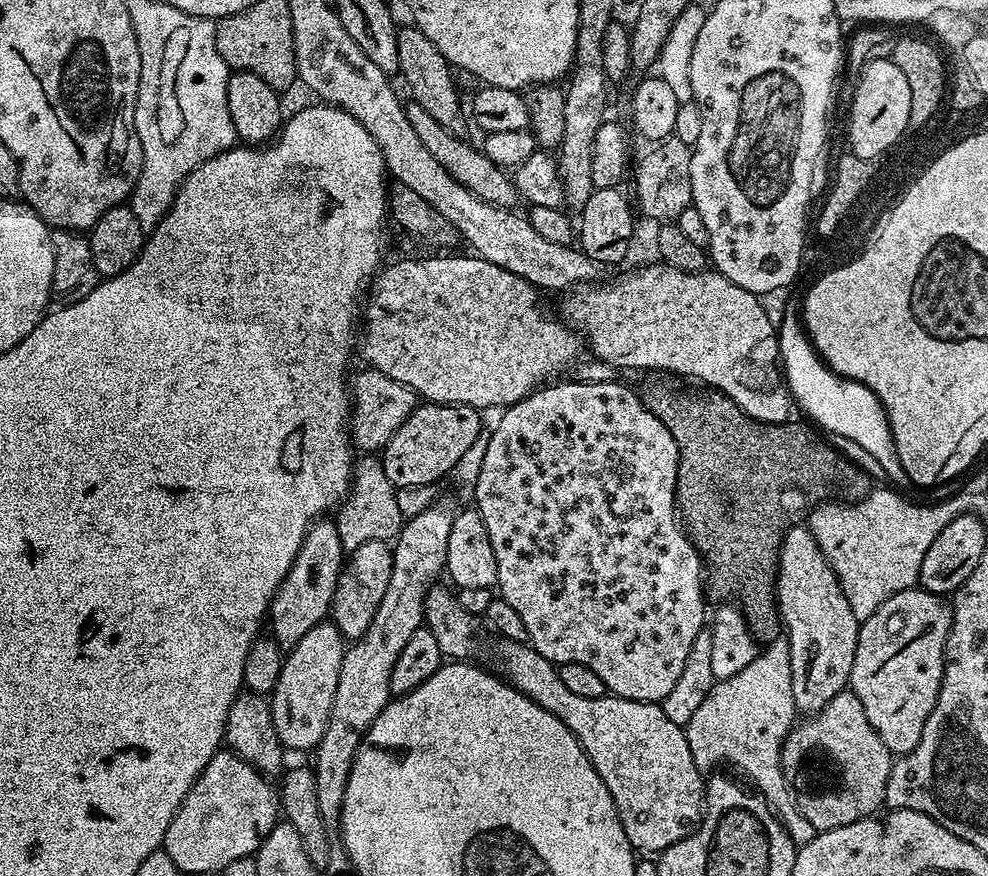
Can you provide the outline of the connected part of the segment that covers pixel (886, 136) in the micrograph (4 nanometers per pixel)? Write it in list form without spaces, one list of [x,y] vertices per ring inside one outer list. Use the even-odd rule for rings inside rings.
[[[891,58],[868,62],[854,85],[856,93],[852,96],[855,112],[848,116],[848,132],[846,139],[856,141],[860,155],[874,155],[874,150],[886,147],[891,138],[898,135],[900,127],[907,117],[908,82],[906,74],[898,70]]]

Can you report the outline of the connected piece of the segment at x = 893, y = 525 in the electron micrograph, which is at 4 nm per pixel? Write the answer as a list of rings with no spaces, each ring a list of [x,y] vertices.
[[[891,487],[872,490],[867,496],[857,500],[856,503],[821,502],[809,511],[806,517],[806,527],[823,550],[824,557],[832,565],[836,576],[840,579],[842,590],[850,602],[850,610],[854,610],[857,620],[863,622],[870,618],[894,594],[907,588],[917,587],[922,570],[922,558],[926,558],[926,550],[942,534],[942,530],[954,517],[961,515],[968,504],[964,496],[956,496],[945,504],[936,504],[927,508],[924,504],[911,504],[903,500]]]

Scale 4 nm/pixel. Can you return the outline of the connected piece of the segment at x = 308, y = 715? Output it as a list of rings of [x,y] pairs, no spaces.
[[[321,622],[311,628],[283,657],[278,682],[270,694],[274,730],[285,749],[315,749],[322,734],[326,734],[326,722],[334,702],[334,690],[338,690],[338,674],[346,651],[346,639],[332,622]]]

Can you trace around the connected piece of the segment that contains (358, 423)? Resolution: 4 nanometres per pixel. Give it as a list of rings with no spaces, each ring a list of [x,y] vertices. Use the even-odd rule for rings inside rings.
[[[365,367],[363,371],[350,380],[350,440],[359,451],[361,448],[361,453],[376,454],[388,445],[398,426],[418,406],[418,397],[402,382],[394,382],[394,378],[378,370]]]

